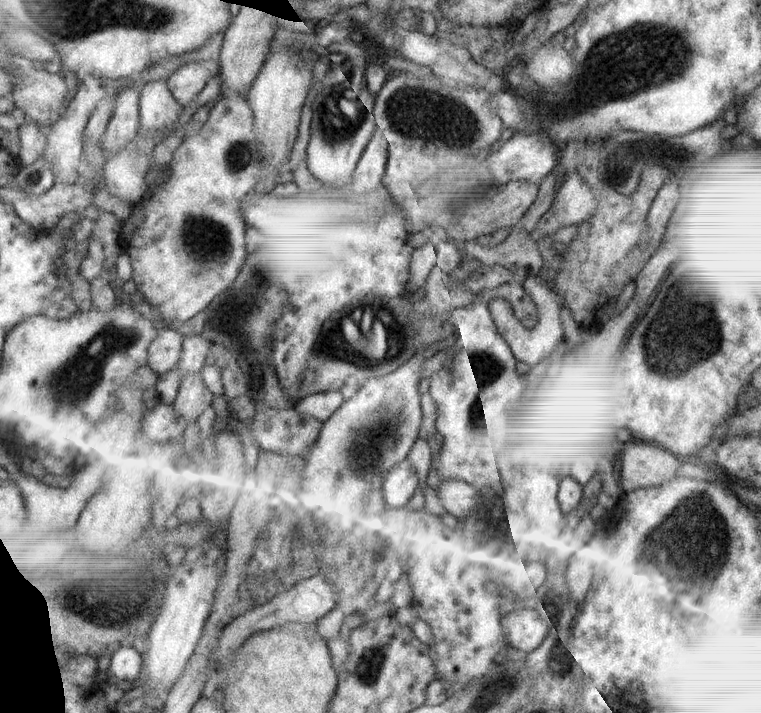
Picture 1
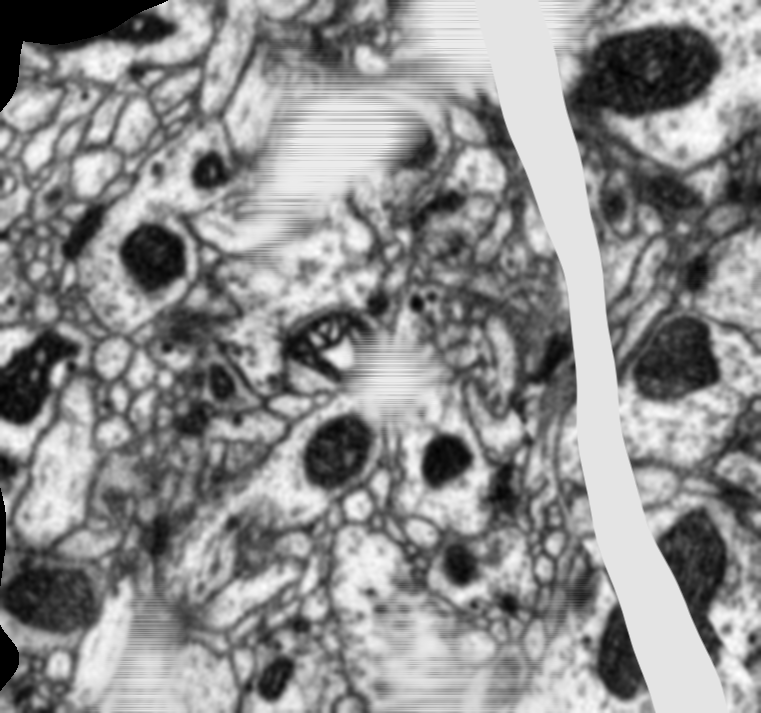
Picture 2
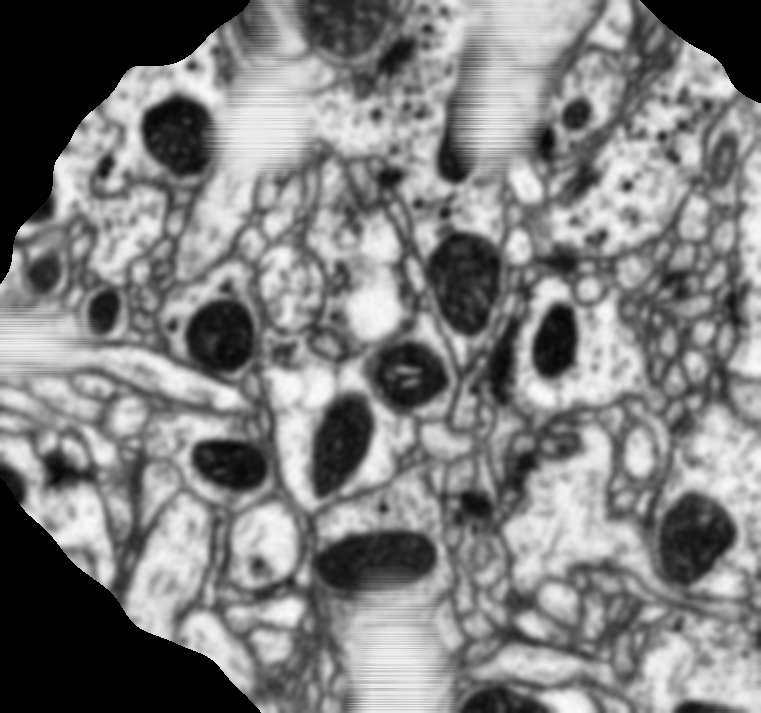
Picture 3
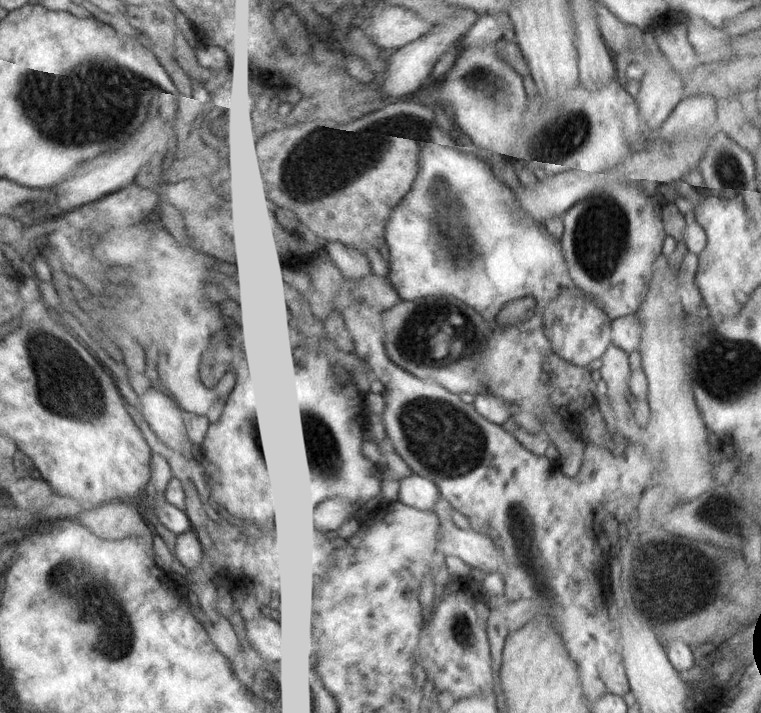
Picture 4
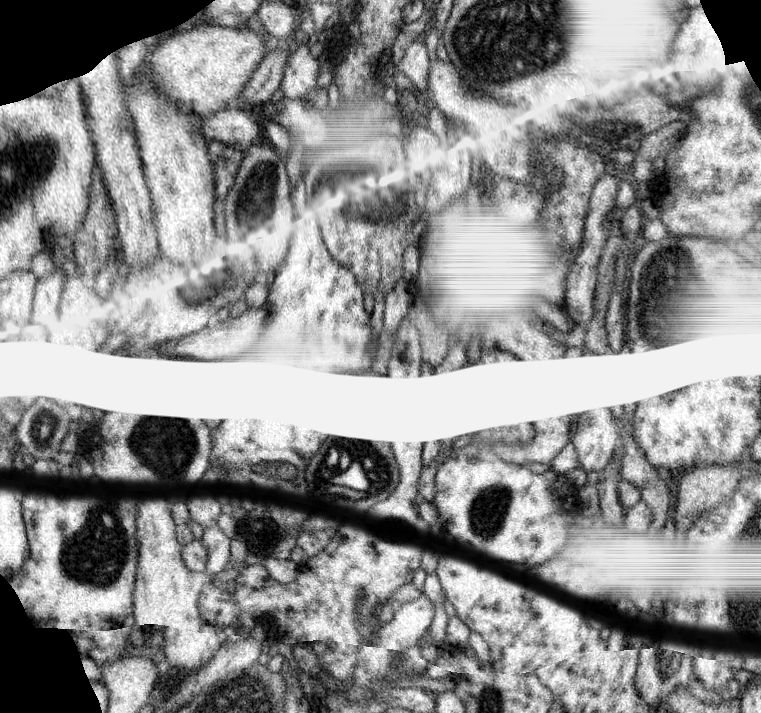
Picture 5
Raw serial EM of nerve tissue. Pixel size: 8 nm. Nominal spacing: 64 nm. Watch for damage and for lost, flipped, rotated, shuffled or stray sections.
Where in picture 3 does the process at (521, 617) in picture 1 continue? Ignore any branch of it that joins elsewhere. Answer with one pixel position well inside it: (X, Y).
(693, 225)

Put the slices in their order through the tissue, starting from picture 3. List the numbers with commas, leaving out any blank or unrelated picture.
3, 4, 5, 2, 1

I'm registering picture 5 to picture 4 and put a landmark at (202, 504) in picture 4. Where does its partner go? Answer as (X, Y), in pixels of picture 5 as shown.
(600, 520)

